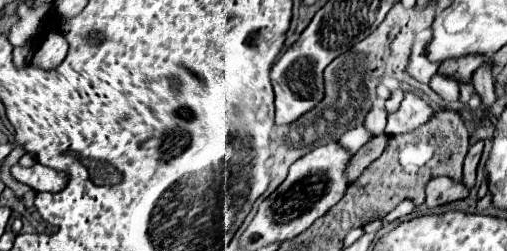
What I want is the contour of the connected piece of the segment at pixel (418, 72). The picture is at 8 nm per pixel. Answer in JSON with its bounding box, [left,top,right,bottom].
[407,31,439,85]

